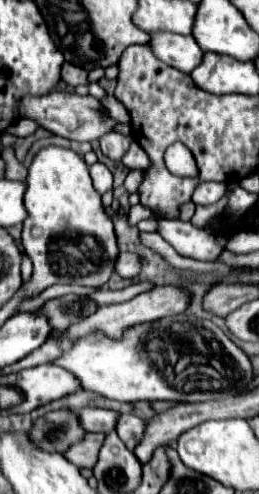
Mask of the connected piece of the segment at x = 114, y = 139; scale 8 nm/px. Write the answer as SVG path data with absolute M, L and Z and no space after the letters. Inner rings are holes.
M118 132L102 136L100 138L102 154L108 156L110 160L120 160L126 154L126 148L130 148L130 140L132 140L132 136L122 136Z

